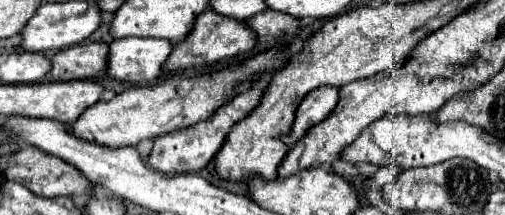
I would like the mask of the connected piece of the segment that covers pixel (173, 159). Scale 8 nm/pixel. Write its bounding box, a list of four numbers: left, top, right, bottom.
[146,87,262,173]

